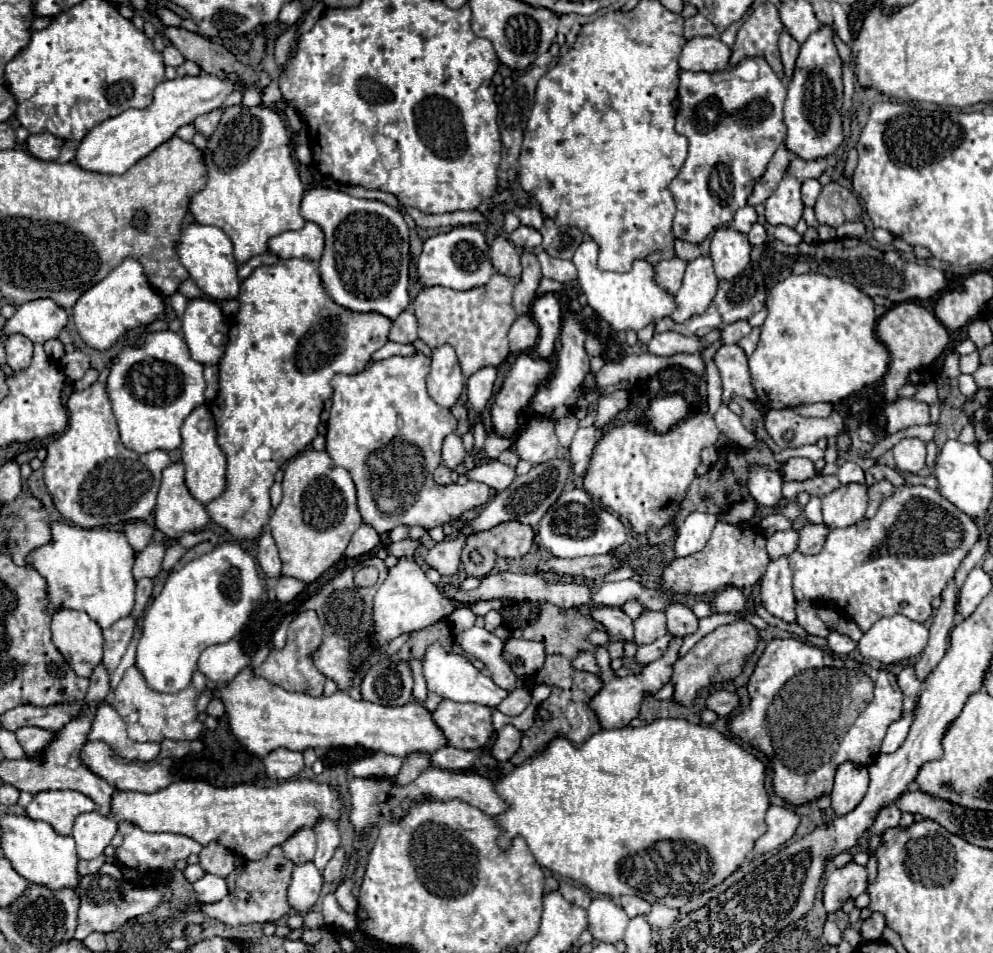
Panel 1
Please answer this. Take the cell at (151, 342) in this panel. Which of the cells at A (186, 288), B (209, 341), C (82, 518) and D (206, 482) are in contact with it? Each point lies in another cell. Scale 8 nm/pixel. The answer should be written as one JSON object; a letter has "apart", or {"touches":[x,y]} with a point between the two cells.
{"A":"apart","B":{"touches":[189,350]},"C":{"touches":[118,429]},"D":{"touches":[183,422]}}

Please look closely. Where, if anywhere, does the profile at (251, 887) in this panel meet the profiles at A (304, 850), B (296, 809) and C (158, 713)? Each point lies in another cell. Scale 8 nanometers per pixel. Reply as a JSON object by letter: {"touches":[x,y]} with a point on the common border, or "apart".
{"A":{"touches":[285,855]},"B":{"touches":[266,855]},"C":"apart"}

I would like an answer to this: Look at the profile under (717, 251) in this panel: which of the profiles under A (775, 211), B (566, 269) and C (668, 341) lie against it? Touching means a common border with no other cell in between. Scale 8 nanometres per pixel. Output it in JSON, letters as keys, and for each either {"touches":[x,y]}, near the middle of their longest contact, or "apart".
{"A":"apart","B":"apart","C":"apart"}

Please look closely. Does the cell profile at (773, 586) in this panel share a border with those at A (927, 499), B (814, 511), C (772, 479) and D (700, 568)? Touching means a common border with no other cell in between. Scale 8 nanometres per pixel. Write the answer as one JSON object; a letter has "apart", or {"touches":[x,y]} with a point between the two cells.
{"A":{"touches":[792,580]},"B":"apart","C":"apart","D":{"touches":[765,572]}}

